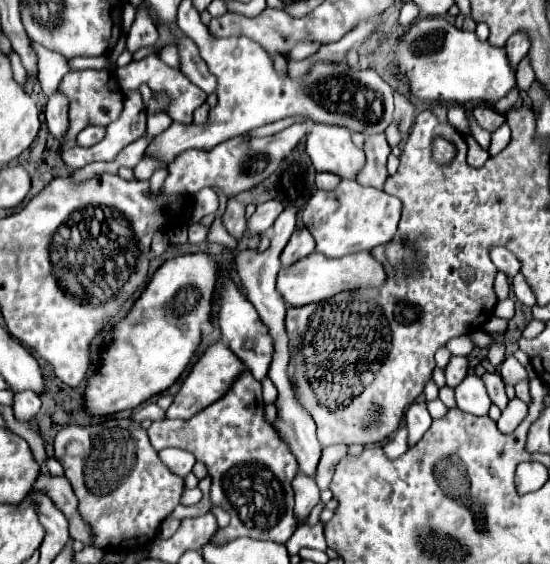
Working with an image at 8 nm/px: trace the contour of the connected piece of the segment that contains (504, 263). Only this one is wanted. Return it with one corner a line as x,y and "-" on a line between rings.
494,247
492,253
492,263
502,271
506,273
508,277
514,277
518,271
520,271
520,261
516,259
516,255
512,251
508,251
506,247

